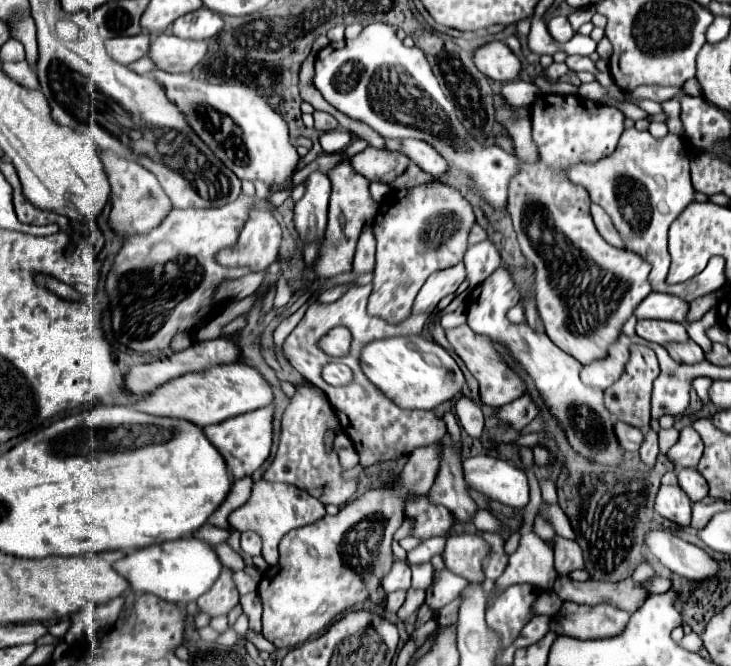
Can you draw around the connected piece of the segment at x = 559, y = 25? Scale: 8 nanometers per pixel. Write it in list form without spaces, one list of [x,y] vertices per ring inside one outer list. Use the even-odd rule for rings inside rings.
[[[559,15],[559,17],[553,17],[549,23],[547,23],[547,29],[549,29],[549,35],[557,41],[557,43],[565,43],[573,37],[573,29],[567,21],[567,17]]]

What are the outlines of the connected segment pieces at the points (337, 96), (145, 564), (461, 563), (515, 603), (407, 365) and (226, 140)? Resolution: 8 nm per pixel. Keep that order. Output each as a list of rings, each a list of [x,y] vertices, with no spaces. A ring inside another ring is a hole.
[[[371,23],[355,39],[329,43],[317,53],[313,83],[327,103],[351,119],[363,121],[383,139],[419,139],[429,143],[449,165],[467,173],[487,205],[505,211],[509,175],[517,171],[517,165],[501,147],[481,145],[465,129],[455,117],[455,107],[441,91],[423,51],[405,47],[391,25]]]
[[[195,537],[177,539],[173,543],[159,543],[157,547],[139,549],[119,559],[113,567],[119,575],[123,575],[129,581],[131,591],[153,593],[163,601],[183,603],[183,605],[197,601],[203,593],[207,593],[223,571],[223,565],[215,549],[209,543],[195,539]]]
[[[477,533],[451,535],[443,555],[449,571],[465,577],[469,583],[481,583],[485,579],[483,559],[491,555],[491,545]]]
[[[513,585],[501,593],[494,603],[489,605],[485,619],[503,637],[503,645],[511,645],[523,625],[533,617],[531,605],[537,599],[539,589],[533,585]]]
[[[421,335],[389,337],[369,343],[361,351],[361,369],[373,385],[405,409],[435,409],[461,393],[465,385],[465,377],[455,359],[441,345]]]
[[[155,69],[151,75],[165,89],[167,99],[183,113],[197,137],[239,179],[261,179],[269,185],[289,181],[299,161],[297,149],[289,139],[287,123],[255,89],[241,83],[209,83],[193,73],[165,73]]]

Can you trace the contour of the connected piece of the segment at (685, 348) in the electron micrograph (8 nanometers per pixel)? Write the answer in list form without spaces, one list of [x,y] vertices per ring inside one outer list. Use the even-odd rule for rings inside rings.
[[[691,339],[681,343],[681,345],[665,345],[665,349],[669,351],[669,355],[673,355],[673,359],[677,359],[677,363],[695,365],[695,363],[701,363],[705,359],[701,347]]]

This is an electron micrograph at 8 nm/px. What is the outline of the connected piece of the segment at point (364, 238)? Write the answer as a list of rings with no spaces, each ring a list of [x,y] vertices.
[[[365,225],[361,235],[359,235],[359,243],[357,243],[357,251],[355,251],[355,259],[353,259],[353,267],[355,272],[370,272],[375,267],[376,240],[371,231],[371,225]]]

